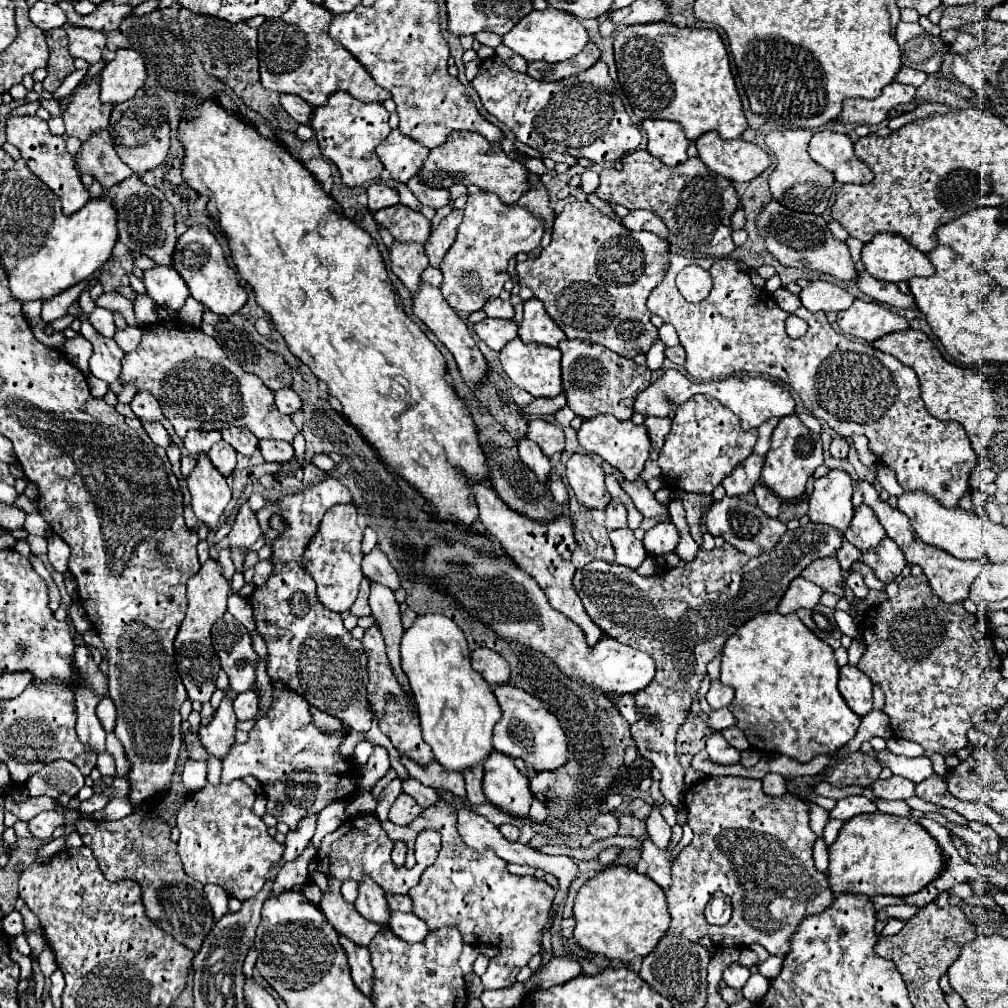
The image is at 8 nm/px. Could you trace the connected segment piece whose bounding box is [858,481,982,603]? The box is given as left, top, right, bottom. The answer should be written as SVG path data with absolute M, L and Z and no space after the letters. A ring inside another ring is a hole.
M858 481L858 489L860 489L862 495L864 495L864 503L876 513L878 521L880 521L882 527L886 529L886 535L902 549L906 561L908 561L910 565L922 567L922 571L924 571L924 575L926 575L926 579L928 579L928 583L930 583L930 587L932 587L932 593L938 595L938 597L940 597L942 601L946 601L946 603L964 601L964 599L968 597L968 589L970 589L972 581L974 581L974 579L978 577L978 573L982 571L982 563L980 563L980 561L974 561L974 559L962 561L962 559L956 559L956 557L952 557L950 553L946 553L946 551L942 551L942 549L938 549L938 547L926 545L926 543L920 541L920 537L914 533L914 529L912 529L908 517L906 517L902 511L892 509L888 503L884 503L884 501L880 499L880 495L876 493L876 489L872 487L872 483Z

